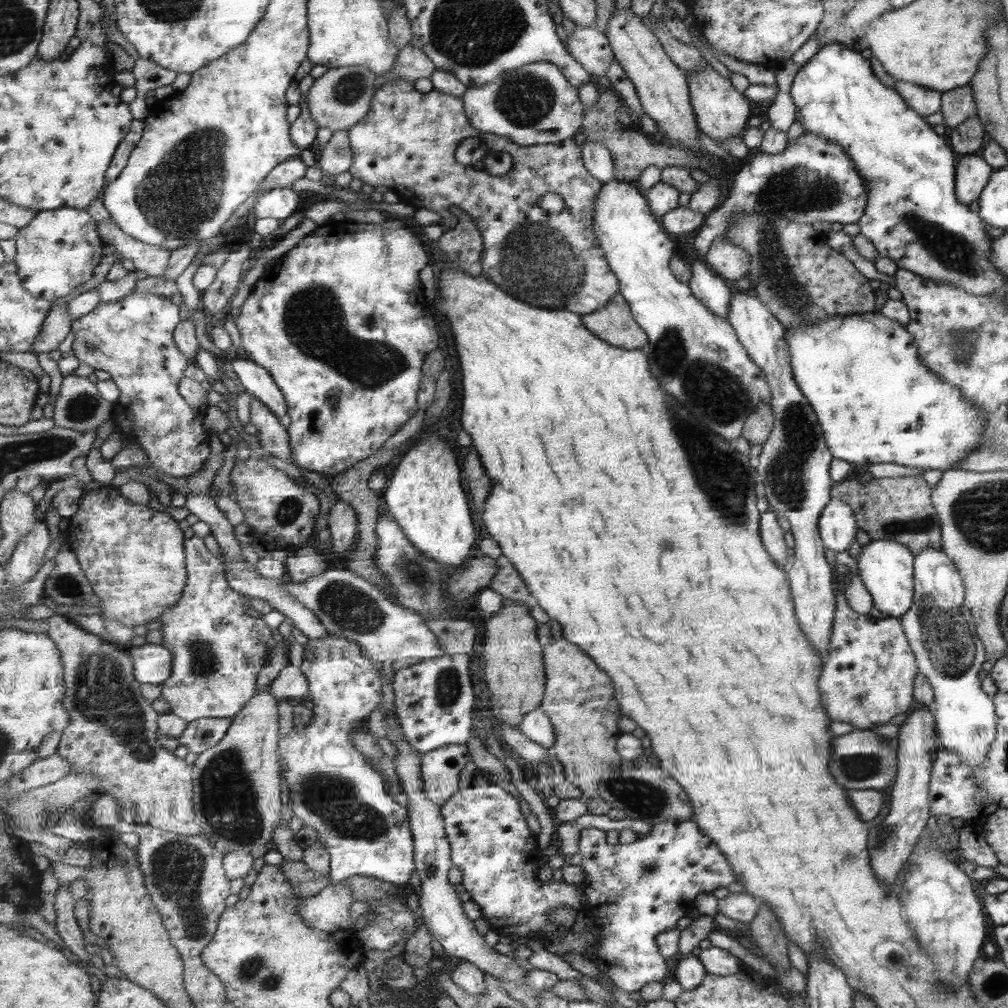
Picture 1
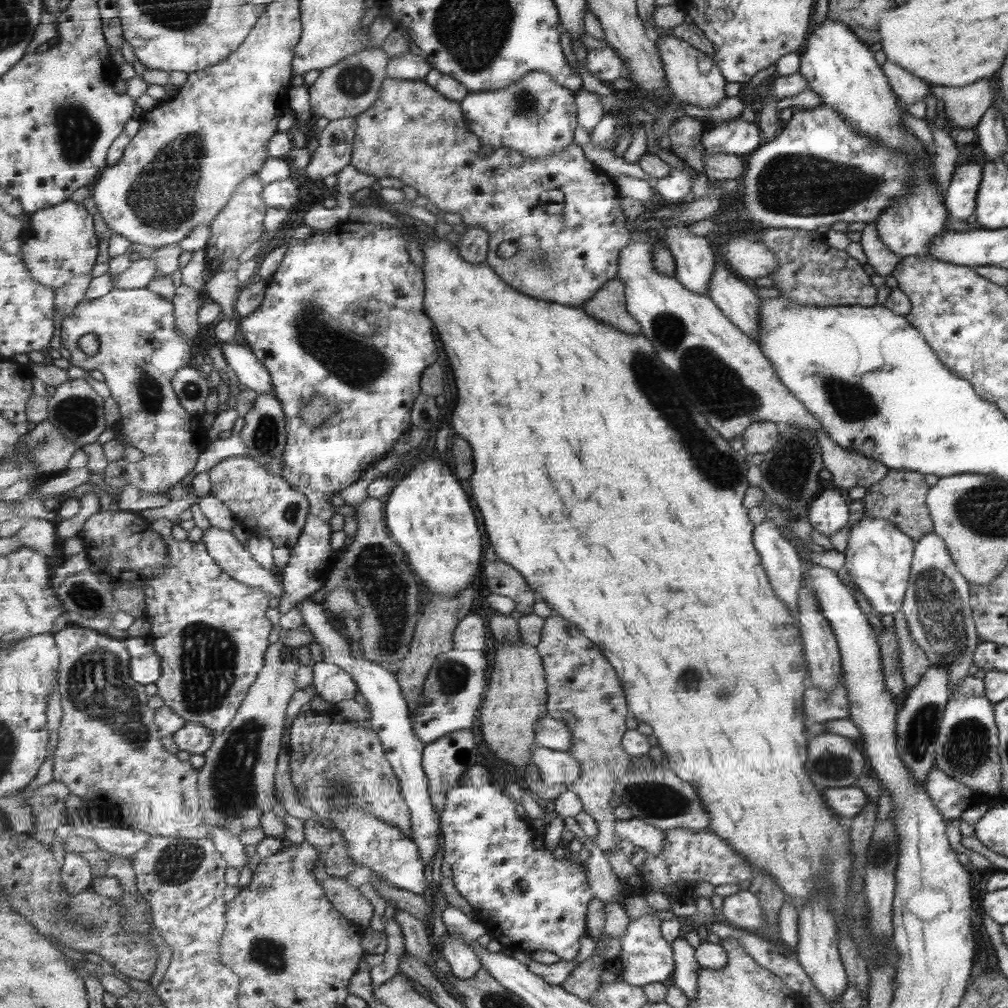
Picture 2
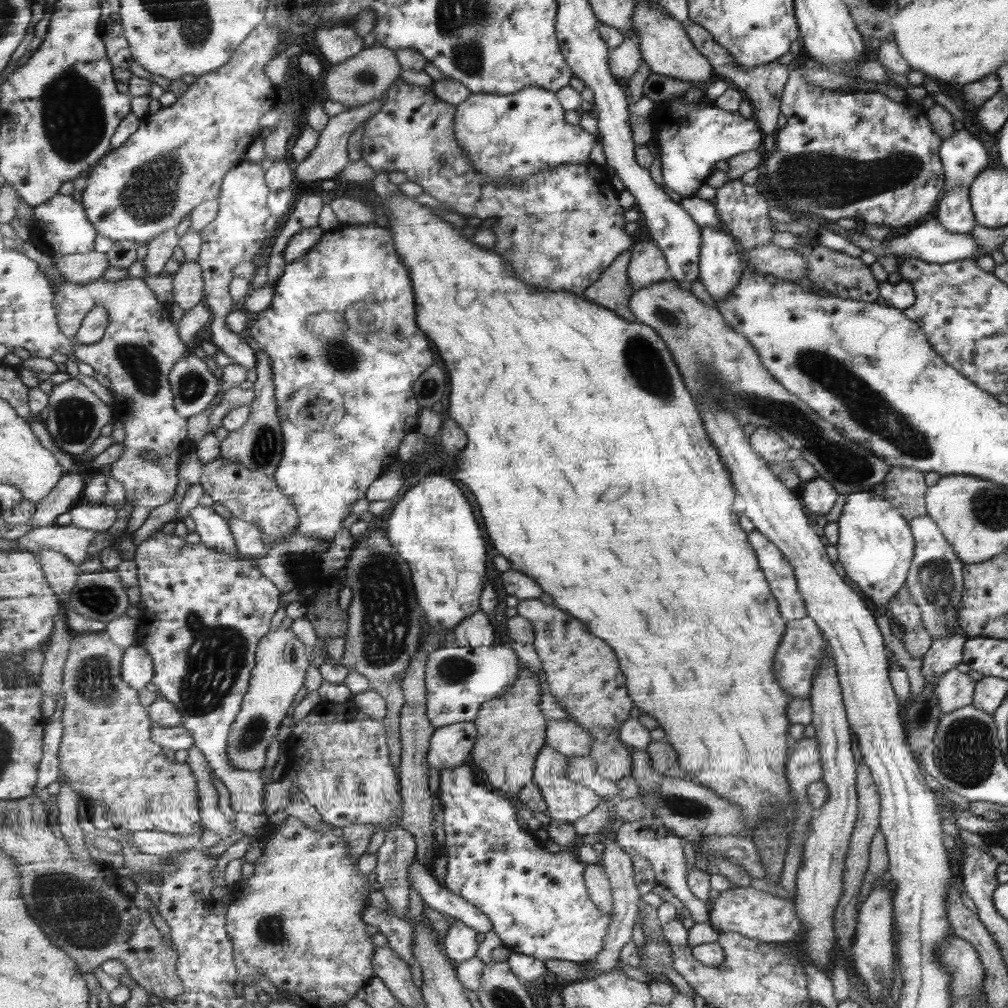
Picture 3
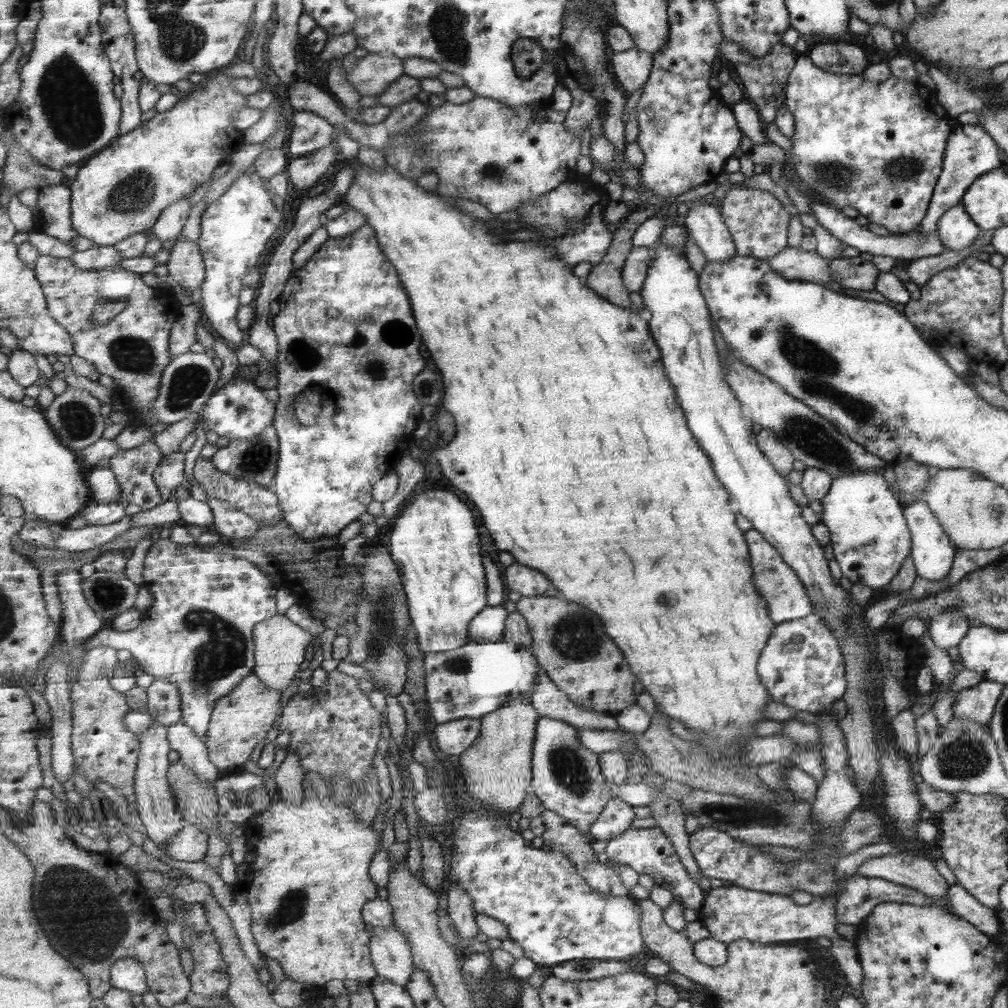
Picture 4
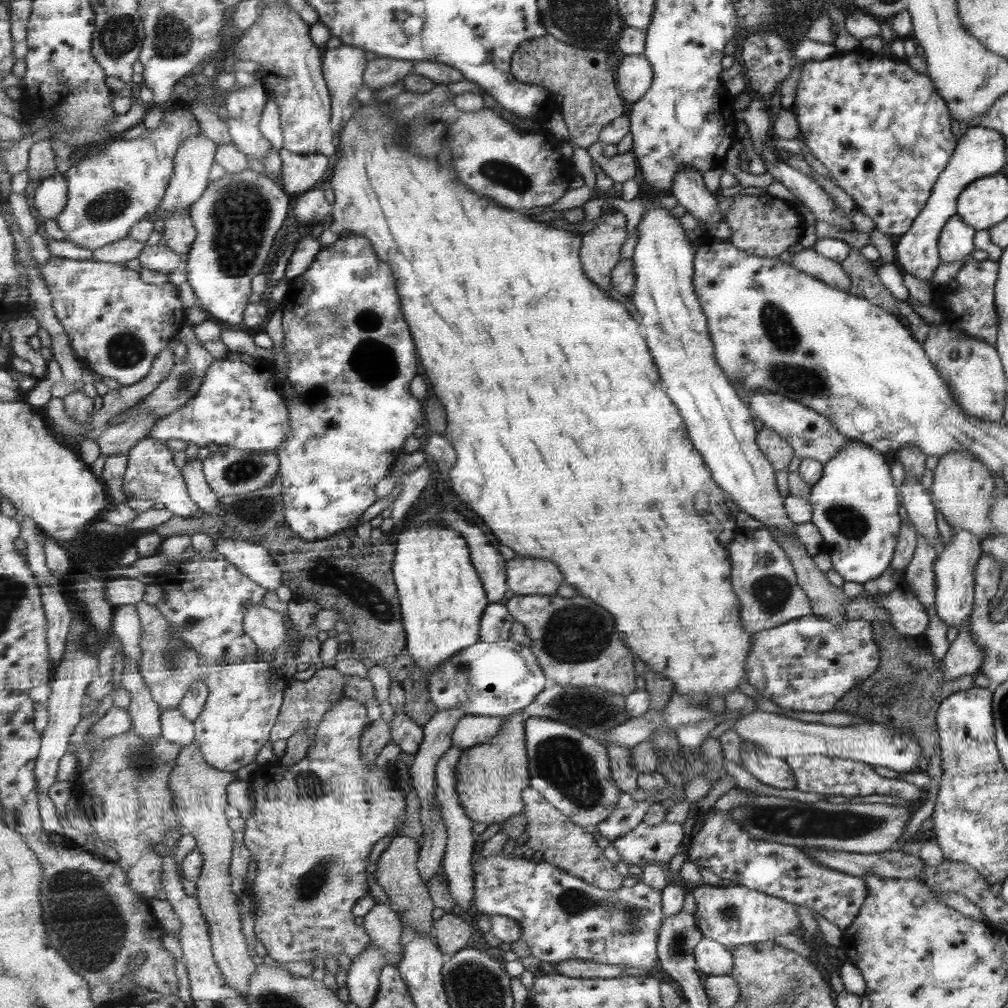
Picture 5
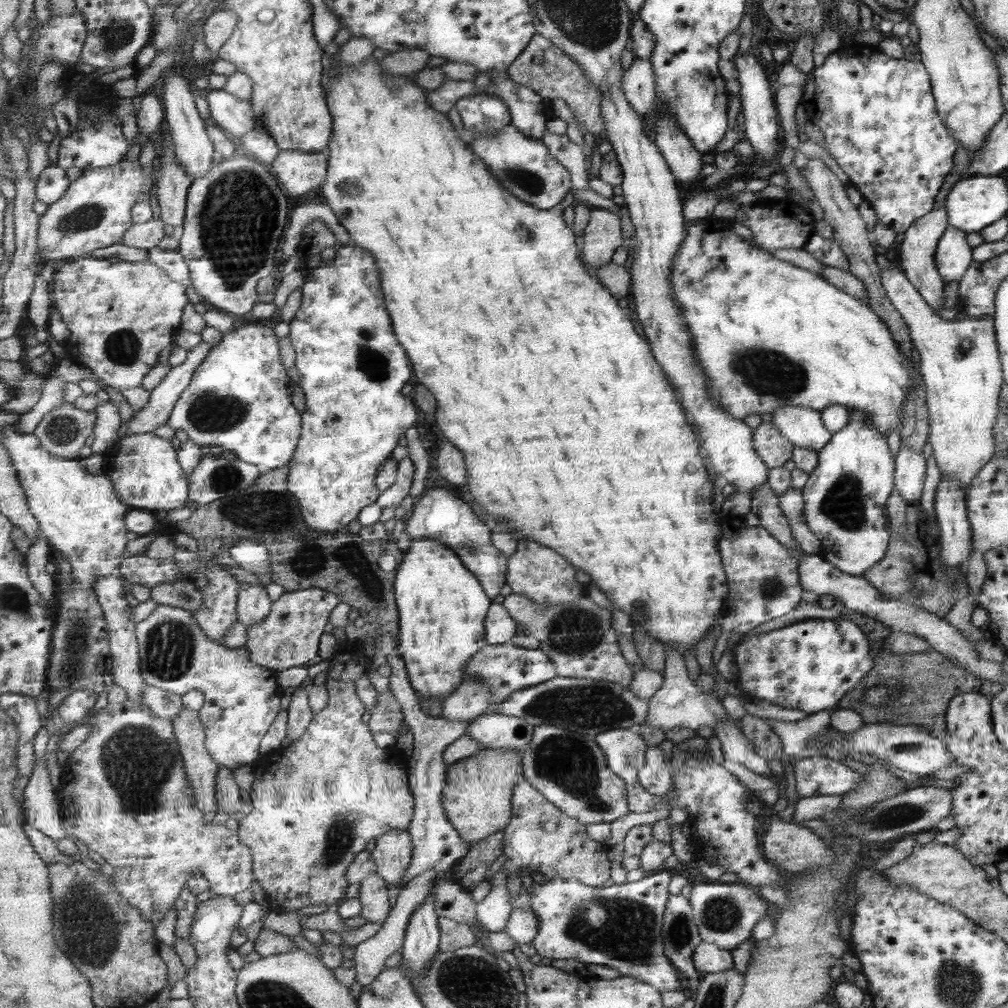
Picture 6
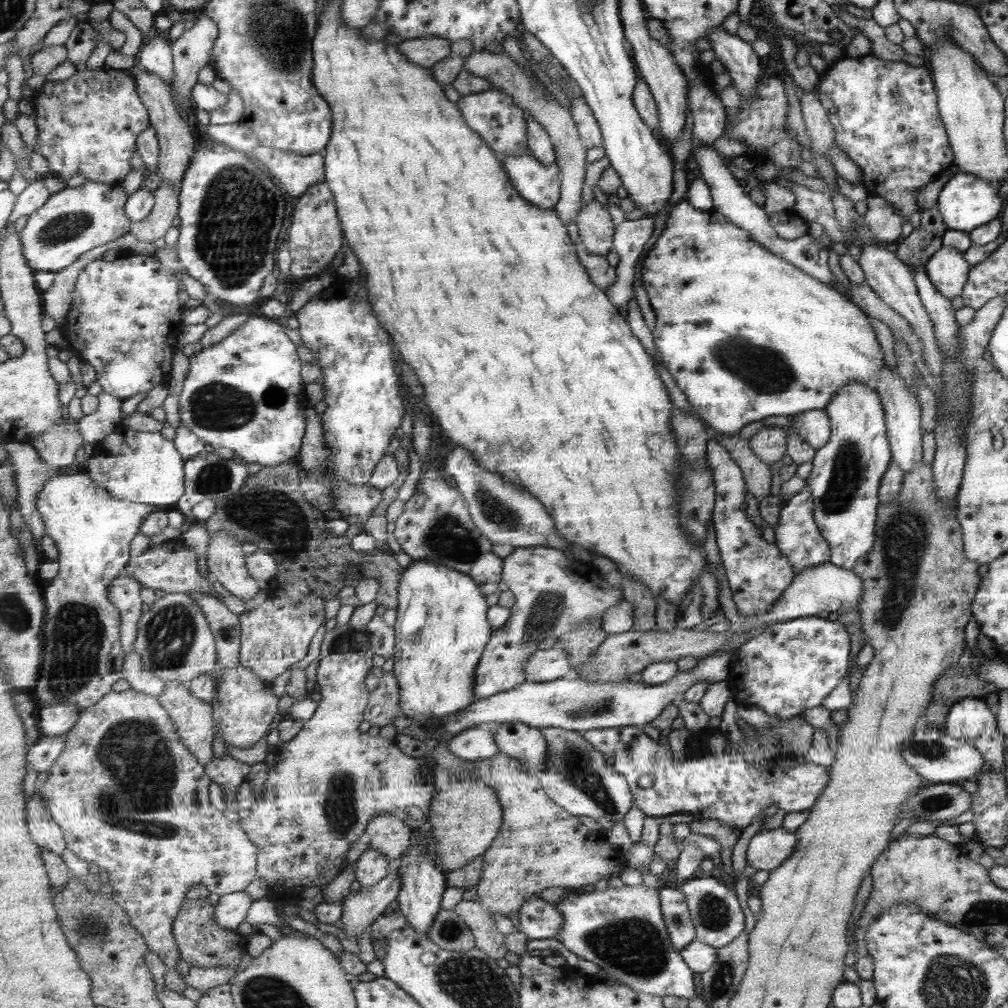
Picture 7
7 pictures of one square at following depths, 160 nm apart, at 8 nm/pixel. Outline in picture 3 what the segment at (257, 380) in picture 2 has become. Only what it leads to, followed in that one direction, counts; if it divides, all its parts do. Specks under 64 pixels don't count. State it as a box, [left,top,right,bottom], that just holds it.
[198,158,272,370]

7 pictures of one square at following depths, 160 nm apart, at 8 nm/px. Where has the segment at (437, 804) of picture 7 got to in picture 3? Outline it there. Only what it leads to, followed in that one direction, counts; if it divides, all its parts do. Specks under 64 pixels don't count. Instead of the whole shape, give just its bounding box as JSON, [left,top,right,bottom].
[472,664,549,797]

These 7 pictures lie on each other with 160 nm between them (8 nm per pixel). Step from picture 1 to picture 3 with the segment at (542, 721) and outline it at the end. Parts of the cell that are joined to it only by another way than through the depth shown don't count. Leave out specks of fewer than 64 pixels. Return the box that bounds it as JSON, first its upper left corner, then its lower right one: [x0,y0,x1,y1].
[546,719,595,758]

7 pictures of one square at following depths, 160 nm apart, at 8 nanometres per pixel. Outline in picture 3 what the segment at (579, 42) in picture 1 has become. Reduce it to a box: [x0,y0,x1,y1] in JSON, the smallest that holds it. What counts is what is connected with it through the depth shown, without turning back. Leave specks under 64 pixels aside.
[609,37,643,84]

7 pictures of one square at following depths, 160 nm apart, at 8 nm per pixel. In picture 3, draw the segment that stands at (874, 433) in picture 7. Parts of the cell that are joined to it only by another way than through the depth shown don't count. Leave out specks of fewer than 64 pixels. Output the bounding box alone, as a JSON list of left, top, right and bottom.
[836,491,915,611]

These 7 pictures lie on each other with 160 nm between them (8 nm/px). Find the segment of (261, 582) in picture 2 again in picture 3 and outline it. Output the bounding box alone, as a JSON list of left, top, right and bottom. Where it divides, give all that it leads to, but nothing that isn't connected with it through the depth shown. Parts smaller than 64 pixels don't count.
[189,506,239,555]

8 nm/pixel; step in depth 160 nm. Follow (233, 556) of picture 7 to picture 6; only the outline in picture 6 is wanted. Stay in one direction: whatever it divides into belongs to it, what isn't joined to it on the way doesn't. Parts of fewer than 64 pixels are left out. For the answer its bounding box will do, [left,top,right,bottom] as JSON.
[238,582,273,630]

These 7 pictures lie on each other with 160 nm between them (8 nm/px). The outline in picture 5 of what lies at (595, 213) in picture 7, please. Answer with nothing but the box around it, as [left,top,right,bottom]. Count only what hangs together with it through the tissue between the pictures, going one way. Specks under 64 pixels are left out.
[580,211,628,290]

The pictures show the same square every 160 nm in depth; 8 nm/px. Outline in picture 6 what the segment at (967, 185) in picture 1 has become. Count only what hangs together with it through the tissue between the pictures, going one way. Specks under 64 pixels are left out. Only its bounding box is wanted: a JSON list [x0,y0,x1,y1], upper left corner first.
[934,224,972,284]

